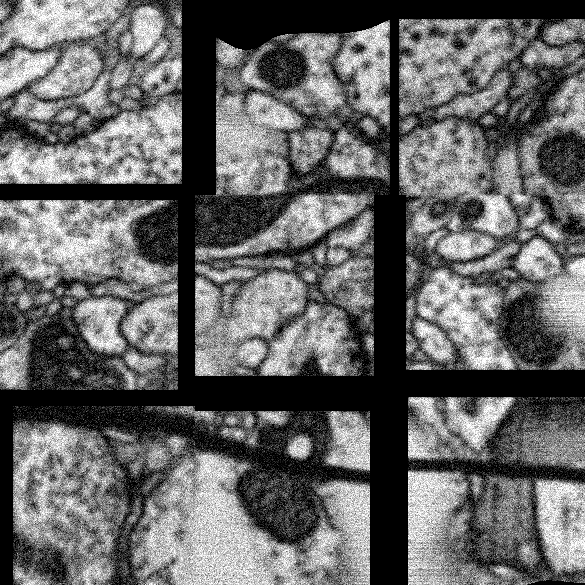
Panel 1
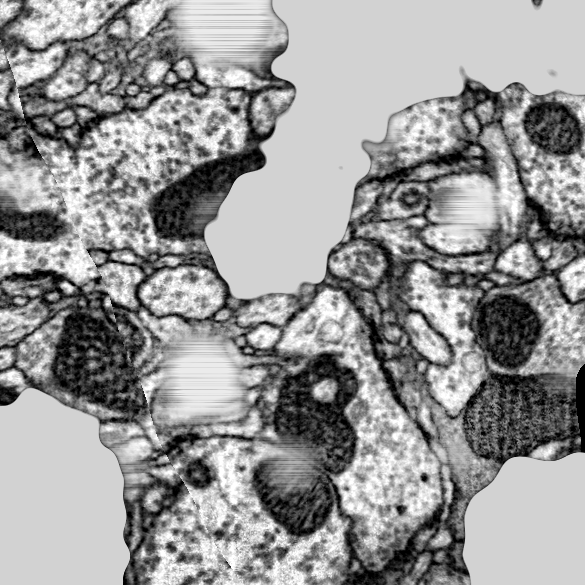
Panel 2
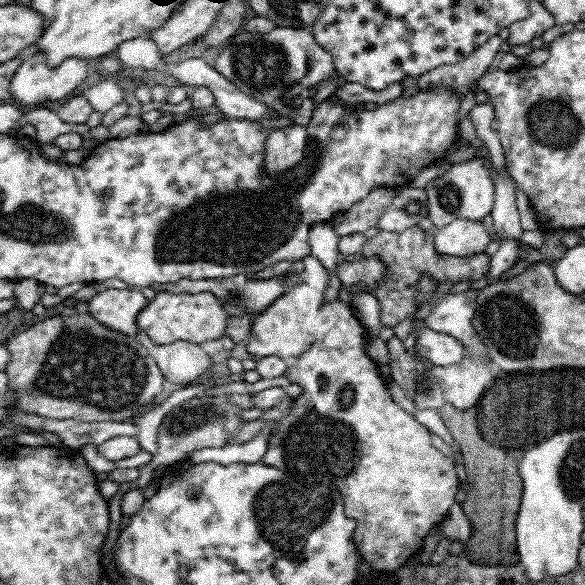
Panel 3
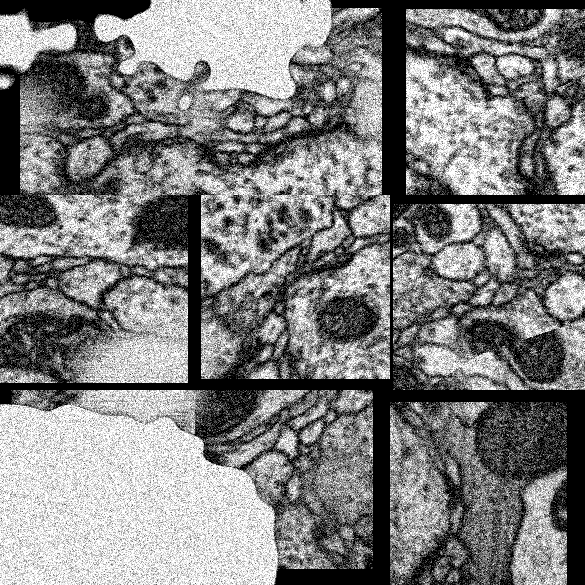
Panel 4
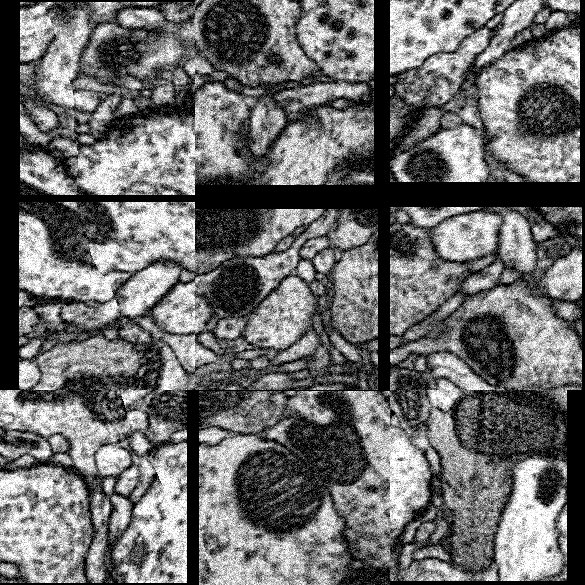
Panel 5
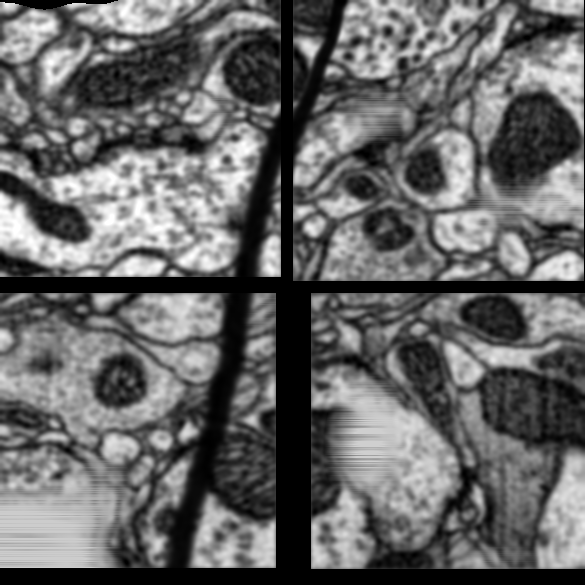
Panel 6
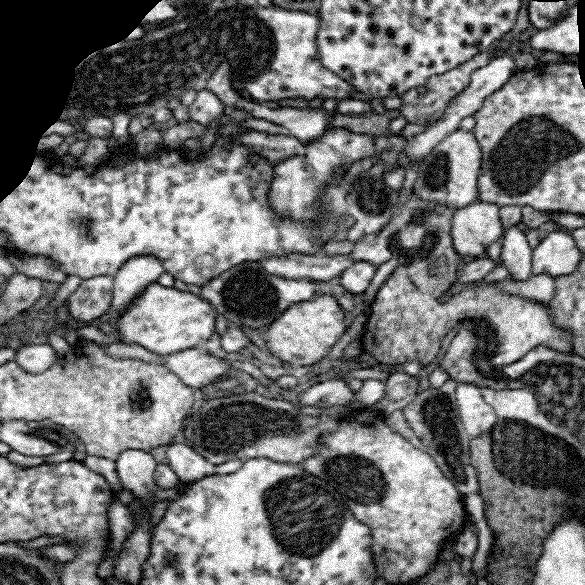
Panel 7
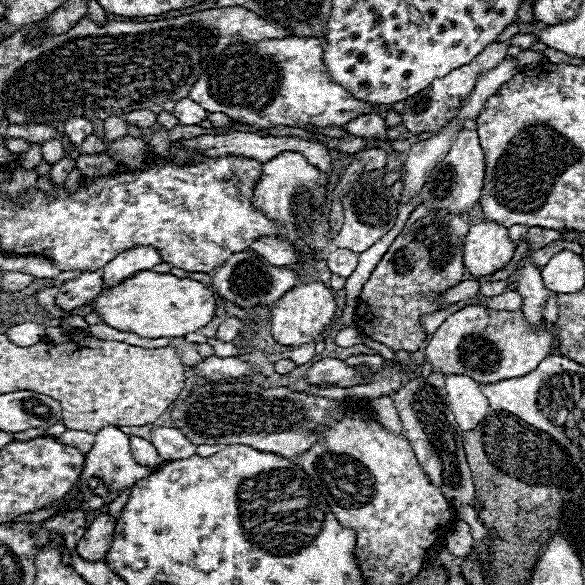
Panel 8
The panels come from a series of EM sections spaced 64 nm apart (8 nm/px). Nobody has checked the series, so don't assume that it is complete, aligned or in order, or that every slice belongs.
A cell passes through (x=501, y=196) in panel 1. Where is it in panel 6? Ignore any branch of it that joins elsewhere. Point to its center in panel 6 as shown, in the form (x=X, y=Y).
(x=439, y=177)

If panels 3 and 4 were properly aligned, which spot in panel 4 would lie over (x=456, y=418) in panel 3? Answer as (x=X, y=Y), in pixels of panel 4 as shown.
(x=456, y=432)

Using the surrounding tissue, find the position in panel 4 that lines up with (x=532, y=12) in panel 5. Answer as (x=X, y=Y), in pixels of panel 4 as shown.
(x=336, y=238)

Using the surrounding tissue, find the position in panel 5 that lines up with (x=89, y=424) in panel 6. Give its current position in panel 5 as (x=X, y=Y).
(x=88, y=443)

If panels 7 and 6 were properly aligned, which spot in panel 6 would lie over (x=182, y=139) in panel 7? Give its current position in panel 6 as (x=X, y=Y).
(x=181, y=140)

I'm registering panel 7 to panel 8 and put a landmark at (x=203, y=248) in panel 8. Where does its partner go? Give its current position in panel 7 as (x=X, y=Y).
(x=201, y=260)

